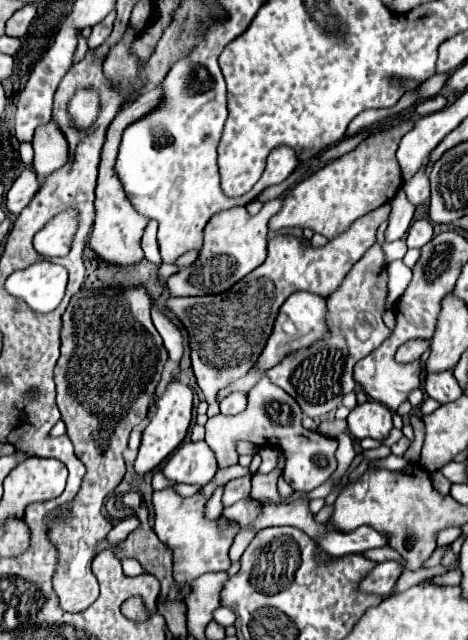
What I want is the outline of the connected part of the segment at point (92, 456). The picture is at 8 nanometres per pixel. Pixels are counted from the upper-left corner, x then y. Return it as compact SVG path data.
M101 287L101 289L81 289L63 313L61 325L61 357L55 365L57 383L57 407L61 419L65 421L66 435L75 447L75 455L83 461L87 473L81 481L81 489L73 501L61 505L49 517L47 539L57 549L57 567L53 575L53 589L59 595L59 603L67 611L83 611L97 599L97 581L91 573L91 561L97 553L109 549L107 533L113 523L103 513L105 499L121 483L125 475L123 451L127 449L127 439L131 429L143 421L149 413L155 387L161 381L161 373L167 361L167 349L151 321L151 295L145 287Z

